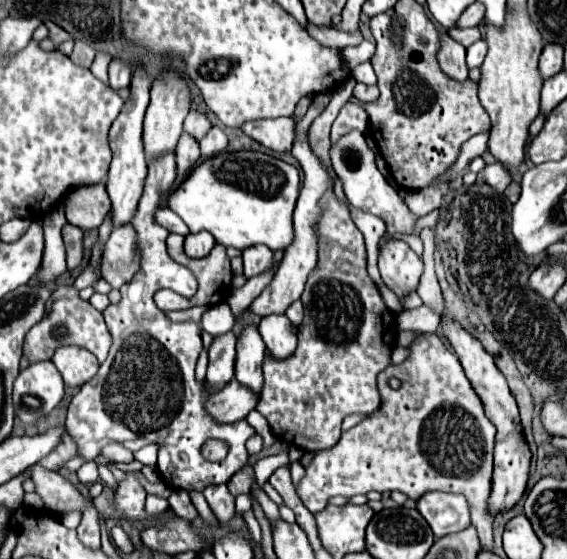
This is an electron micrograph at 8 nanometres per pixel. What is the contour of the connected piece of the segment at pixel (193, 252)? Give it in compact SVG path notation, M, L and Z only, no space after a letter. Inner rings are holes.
M198 232L198 234L188 234L186 242L184 242L184 250L190 258L204 258L206 254L210 254L210 250L216 246L212 234L206 232Z

